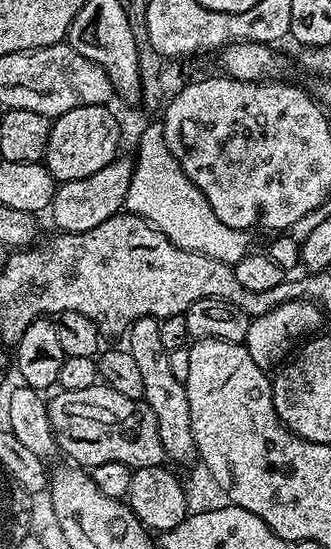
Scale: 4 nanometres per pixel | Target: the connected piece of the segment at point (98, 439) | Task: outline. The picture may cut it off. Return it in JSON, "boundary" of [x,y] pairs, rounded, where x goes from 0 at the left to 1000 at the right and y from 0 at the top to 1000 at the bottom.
{"boundary":[[[311,698],[248,705],[248,712],[181,709],[172,718],[145,730],[145,754],[178,823],[196,825],[208,842],[242,851],[381,843],[402,858],[498,845],[477,763],[435,729],[381,727]]]}

